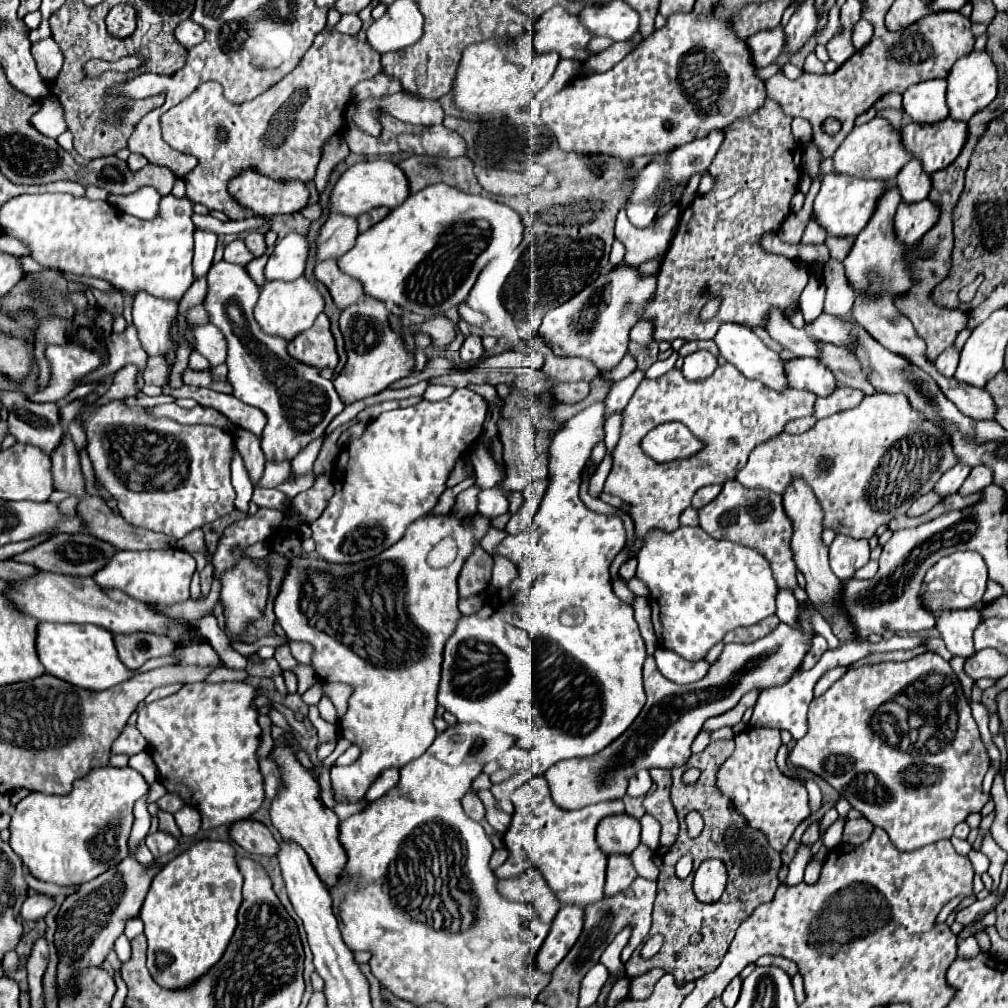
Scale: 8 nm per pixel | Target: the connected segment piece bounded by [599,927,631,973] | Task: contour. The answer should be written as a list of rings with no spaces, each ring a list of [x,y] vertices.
[[[623,927],[617,933],[617,937],[609,943],[609,947],[603,951],[603,955],[601,955],[599,961],[609,969],[609,973],[617,973],[619,971],[619,967],[621,967],[621,951],[627,945],[629,937],[631,937],[631,929]]]

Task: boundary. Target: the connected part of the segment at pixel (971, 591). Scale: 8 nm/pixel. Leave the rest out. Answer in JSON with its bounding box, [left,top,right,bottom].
[921,551,987,617]

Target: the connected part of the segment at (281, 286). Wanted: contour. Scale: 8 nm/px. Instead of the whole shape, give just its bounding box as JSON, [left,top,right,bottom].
[255,277,323,341]

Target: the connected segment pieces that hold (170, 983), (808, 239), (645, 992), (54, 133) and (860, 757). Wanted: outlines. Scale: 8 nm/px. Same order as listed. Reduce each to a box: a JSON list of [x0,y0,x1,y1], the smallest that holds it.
[[141,839,241,989],[801,215,826,244],[629,969,663,999],[30,97,65,139],[787,651,989,851]]

